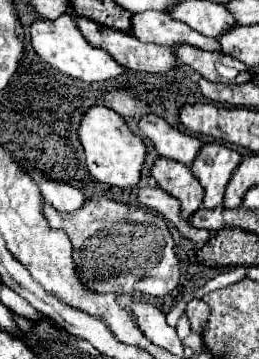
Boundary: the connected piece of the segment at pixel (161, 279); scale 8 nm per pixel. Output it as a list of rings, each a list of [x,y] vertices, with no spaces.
[[[93,196],[73,214],[61,214],[45,206],[49,226],[65,230],[73,242],[75,262],[85,284],[97,292],[131,294],[135,290],[149,296],[169,294],[179,280],[179,260],[173,252],[173,238],[167,222],[143,208],[115,202],[105,196]]]

